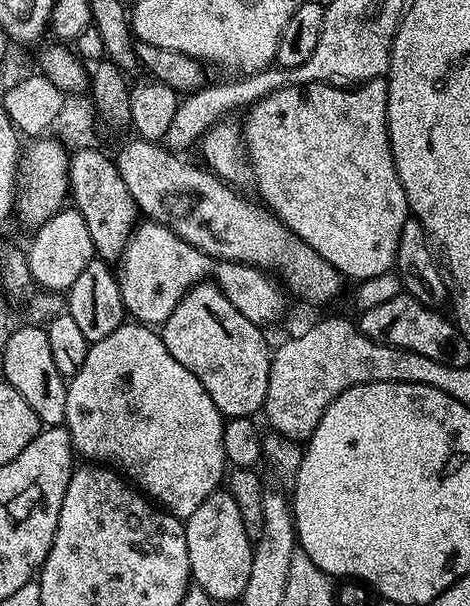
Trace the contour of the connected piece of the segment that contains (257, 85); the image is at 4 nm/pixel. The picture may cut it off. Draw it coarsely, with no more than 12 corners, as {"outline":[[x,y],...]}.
{"outline":[[290,68],[203,85],[178,105],[164,144],[181,152],[234,110],[306,87]]}

